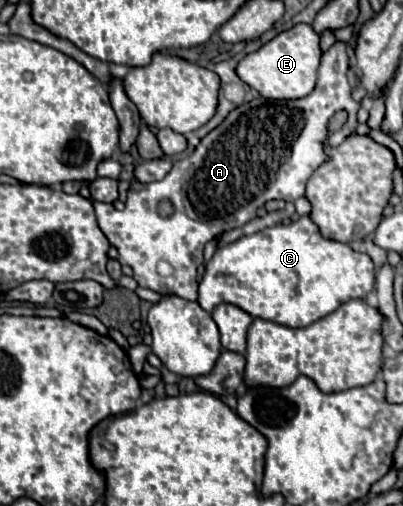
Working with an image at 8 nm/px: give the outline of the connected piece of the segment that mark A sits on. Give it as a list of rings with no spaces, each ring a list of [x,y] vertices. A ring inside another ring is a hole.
[[[336,40],[332,48],[328,48],[322,56],[320,68],[318,68],[318,82],[316,88],[300,98],[300,100],[266,100],[256,98],[250,100],[238,108],[234,108],[226,120],[214,128],[208,136],[204,136],[198,144],[198,148],[184,160],[174,162],[174,168],[166,174],[166,178],[150,184],[142,184],[134,180],[128,190],[128,200],[122,212],[118,212],[112,204],[94,202],[96,218],[110,240],[112,246],[120,252],[120,264],[128,264],[134,270],[134,280],[142,288],[150,288],[158,292],[160,296],[174,294],[184,300],[196,300],[196,270],[204,262],[204,244],[210,242],[214,236],[228,232],[230,226],[240,228],[246,222],[256,218],[256,210],[262,208],[268,200],[284,200],[295,202],[304,196],[306,182],[310,174],[326,162],[326,154],[322,152],[324,144],[336,146],[340,140],[334,140],[334,134],[328,136],[326,124],[332,118],[336,110],[348,110],[348,122],[342,130],[342,138],[348,136],[356,126],[356,112],[360,110],[360,102],[352,98],[352,88],[348,84],[348,70],[350,70],[350,58],[348,58],[348,44]],[[184,192],[188,198],[196,198],[198,202],[194,206],[194,212],[188,212],[184,206]],[[162,198],[168,198],[174,204],[174,214],[170,218],[162,218],[156,210],[158,202]],[[160,262],[166,262],[172,266],[170,276],[162,276],[158,272]]]

